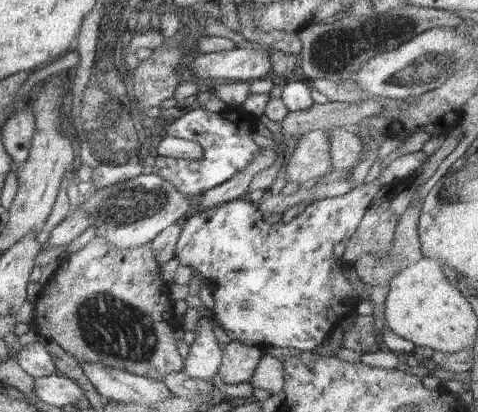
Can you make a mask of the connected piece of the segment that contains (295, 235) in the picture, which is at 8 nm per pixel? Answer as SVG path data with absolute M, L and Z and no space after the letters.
M422 150L396 158L388 167L378 173L380 177L368 185L362 184L342 196L325 197L309 203L292 221L268 225L256 203L248 198L239 198L192 215L183 225L175 249L175 259L180 264L192 267L208 280L214 299L211 311L219 323L227 329L232 340L265 346L292 347L312 352L334 327L348 322L359 301L363 300L353 289L344 273L353 267L352 262L336 259L334 245L347 241L356 231L357 225L371 206L372 198L380 187L392 185L409 174L413 174L429 155Z

